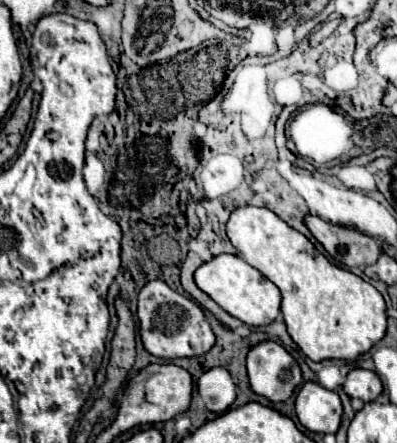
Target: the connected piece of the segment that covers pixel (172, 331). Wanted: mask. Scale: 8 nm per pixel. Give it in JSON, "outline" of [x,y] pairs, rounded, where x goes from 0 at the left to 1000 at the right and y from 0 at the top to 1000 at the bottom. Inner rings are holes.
{"outline":[[[411,632],[370,637],[350,659],[350,754],[375,799],[416,813],[506,804],[542,777],[542,754],[496,682],[431,655]]]}

